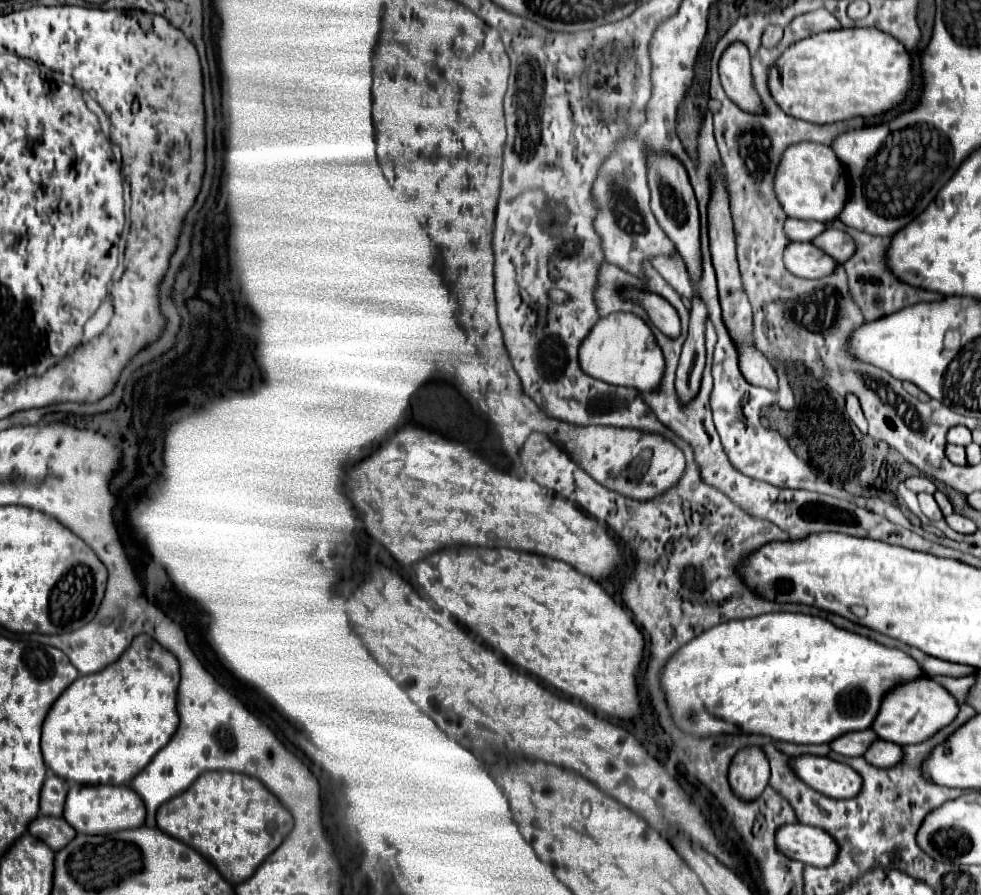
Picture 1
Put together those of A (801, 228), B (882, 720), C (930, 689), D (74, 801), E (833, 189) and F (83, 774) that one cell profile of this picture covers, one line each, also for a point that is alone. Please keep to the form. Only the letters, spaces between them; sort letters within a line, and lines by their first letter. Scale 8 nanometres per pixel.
A
B C
D
E
F

